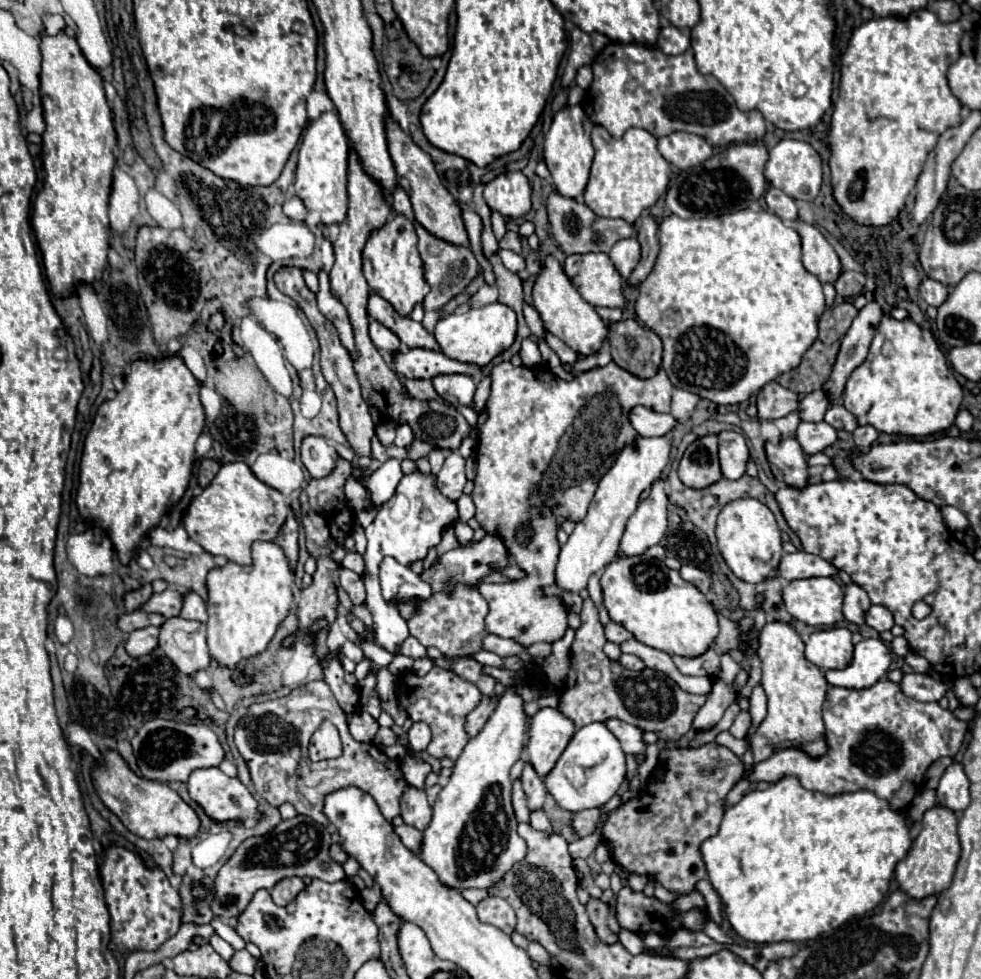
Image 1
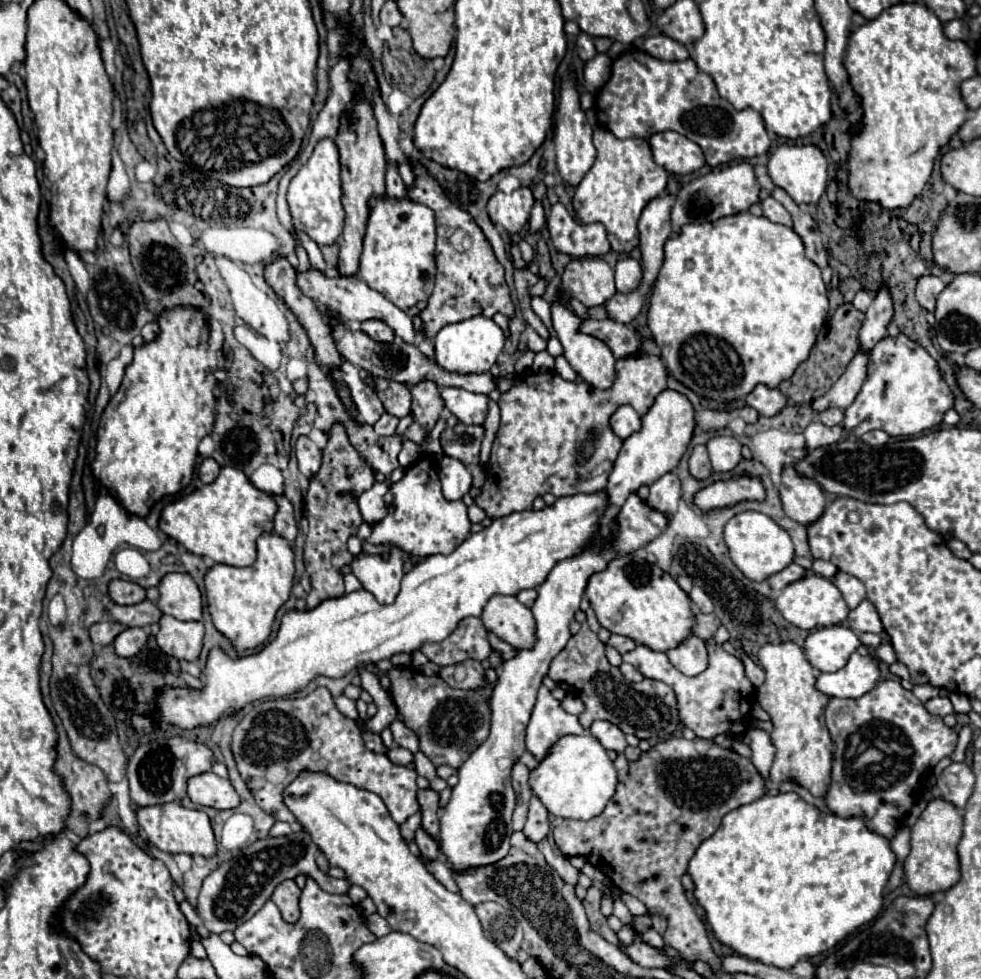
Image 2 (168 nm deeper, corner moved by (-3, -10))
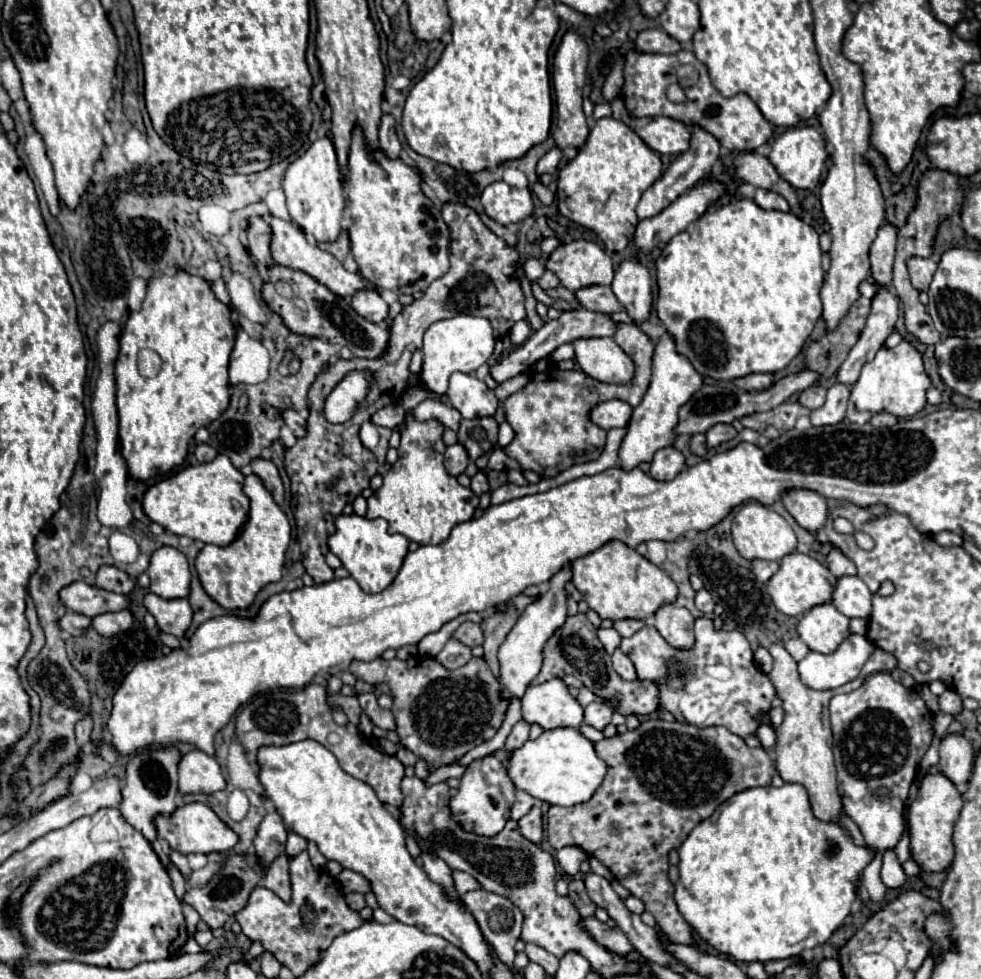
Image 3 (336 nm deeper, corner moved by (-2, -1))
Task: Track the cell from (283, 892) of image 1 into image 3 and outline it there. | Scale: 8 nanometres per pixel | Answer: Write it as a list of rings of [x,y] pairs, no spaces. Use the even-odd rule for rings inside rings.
[[[280,854],[268,868],[268,874],[264,876],[264,886],[268,890],[272,890],[278,898],[282,898],[284,902],[290,902],[292,896],[292,884],[290,884],[290,864],[286,854]]]

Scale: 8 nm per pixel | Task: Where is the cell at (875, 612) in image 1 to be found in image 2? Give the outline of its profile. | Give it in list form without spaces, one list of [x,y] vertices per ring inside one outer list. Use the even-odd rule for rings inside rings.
[[[863,599],[855,609],[849,611],[847,615],[847,625],[853,629],[853,631],[869,631],[869,633],[883,633],[883,625],[881,625],[881,619],[877,615],[877,609],[867,601]]]

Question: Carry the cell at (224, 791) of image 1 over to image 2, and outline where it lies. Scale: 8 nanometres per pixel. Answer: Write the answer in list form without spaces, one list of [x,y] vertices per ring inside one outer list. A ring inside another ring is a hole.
[[[205,771],[201,775],[191,777],[187,785],[187,795],[197,805],[215,809],[231,809],[239,805],[239,795],[235,793],[229,779],[217,777],[213,771]]]

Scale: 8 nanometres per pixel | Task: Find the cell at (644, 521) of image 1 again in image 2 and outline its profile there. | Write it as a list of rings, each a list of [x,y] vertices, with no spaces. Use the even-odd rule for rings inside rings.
[[[675,471],[665,473],[661,479],[657,479],[651,485],[651,493],[649,493],[649,505],[663,511],[665,515],[673,515],[677,511],[677,503],[679,503],[679,493],[681,493],[681,483]]]

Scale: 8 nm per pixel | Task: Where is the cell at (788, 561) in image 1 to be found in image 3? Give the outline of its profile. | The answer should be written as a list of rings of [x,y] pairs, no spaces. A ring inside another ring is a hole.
[[[754,560],[752,570],[756,574],[756,580],[768,582],[780,568],[780,562],[768,562],[768,560]]]

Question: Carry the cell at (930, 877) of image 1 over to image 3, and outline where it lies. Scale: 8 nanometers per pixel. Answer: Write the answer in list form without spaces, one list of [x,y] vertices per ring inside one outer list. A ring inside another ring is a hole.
[[[926,776],[916,800],[910,806],[910,854],[924,872],[944,872],[954,858],[952,828],[962,810],[962,796],[956,786],[944,776]]]

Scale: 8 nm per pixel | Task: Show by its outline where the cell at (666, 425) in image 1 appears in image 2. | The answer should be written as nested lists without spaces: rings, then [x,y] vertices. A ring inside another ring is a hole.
[[[625,405],[613,413],[613,419],[609,423],[615,435],[619,435],[621,439],[627,439],[631,433],[641,429],[641,415],[633,407]]]

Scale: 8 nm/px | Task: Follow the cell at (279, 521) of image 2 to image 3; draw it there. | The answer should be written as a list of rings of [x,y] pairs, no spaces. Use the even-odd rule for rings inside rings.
[[[256,458],[256,462],[252,462],[252,470],[262,480],[266,490],[274,496],[274,502],[278,506],[282,506],[282,502],[284,502],[284,484],[282,484],[282,478],[280,478],[278,468],[274,466],[274,462],[264,460],[264,458]]]

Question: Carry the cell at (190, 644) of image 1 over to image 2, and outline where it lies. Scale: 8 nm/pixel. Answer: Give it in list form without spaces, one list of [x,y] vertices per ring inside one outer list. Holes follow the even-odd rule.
[[[163,615],[159,625],[161,629],[157,633],[157,645],[161,647],[161,651],[165,651],[167,655],[175,659],[187,659],[187,661],[199,659],[199,653],[203,647],[203,623],[201,621],[179,621],[179,619],[173,619],[171,615]]]

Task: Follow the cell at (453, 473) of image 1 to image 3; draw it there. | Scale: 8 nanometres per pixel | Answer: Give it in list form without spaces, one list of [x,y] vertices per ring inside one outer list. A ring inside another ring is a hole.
[[[460,444],[448,446],[446,454],[444,454],[444,466],[450,476],[454,476],[454,478],[460,476],[468,466],[468,454],[466,454],[464,446],[460,446]]]

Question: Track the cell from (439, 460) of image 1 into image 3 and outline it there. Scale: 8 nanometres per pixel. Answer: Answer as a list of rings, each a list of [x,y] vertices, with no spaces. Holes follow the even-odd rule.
[[[458,314],[440,322],[434,322],[424,334],[424,364],[420,378],[428,390],[438,396],[446,394],[446,382],[454,372],[474,374],[494,352],[496,336],[488,318],[472,316],[472,314]]]

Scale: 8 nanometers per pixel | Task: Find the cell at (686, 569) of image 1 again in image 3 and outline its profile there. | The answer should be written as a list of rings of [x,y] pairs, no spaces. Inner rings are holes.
[[[698,590],[698,592],[696,592],[696,608],[702,610],[704,614],[712,614],[712,610],[714,610],[714,600],[712,600],[712,596],[710,596],[708,590]]]

